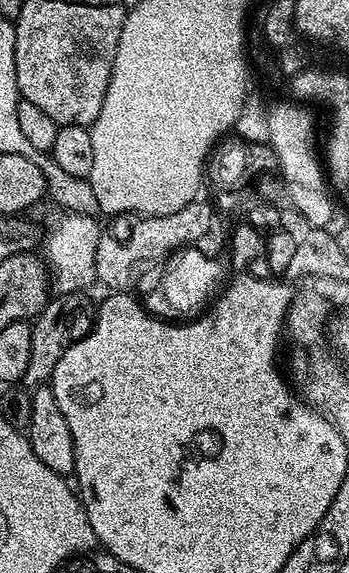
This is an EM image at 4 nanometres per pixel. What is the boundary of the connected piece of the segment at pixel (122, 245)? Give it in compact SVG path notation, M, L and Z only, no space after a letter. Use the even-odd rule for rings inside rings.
M185 205L177 213L168 215L137 215L124 213L116 215L110 220L108 227L104 226L99 233L97 241L97 259L95 261L95 277L101 284L104 283L111 293L127 293L135 283L135 266L138 263L151 263L154 259L163 261L167 256L188 245L199 241L199 227L195 227L195 215L199 215L199 207Z

